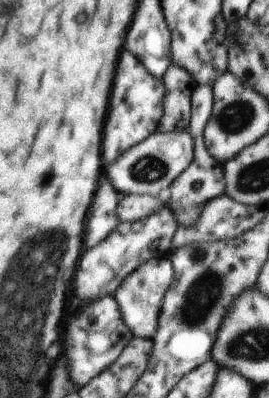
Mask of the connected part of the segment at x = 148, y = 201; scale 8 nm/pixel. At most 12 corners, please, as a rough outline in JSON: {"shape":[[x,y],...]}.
{"shape":[[127,194],[117,206],[120,223],[155,214],[165,196]]}

